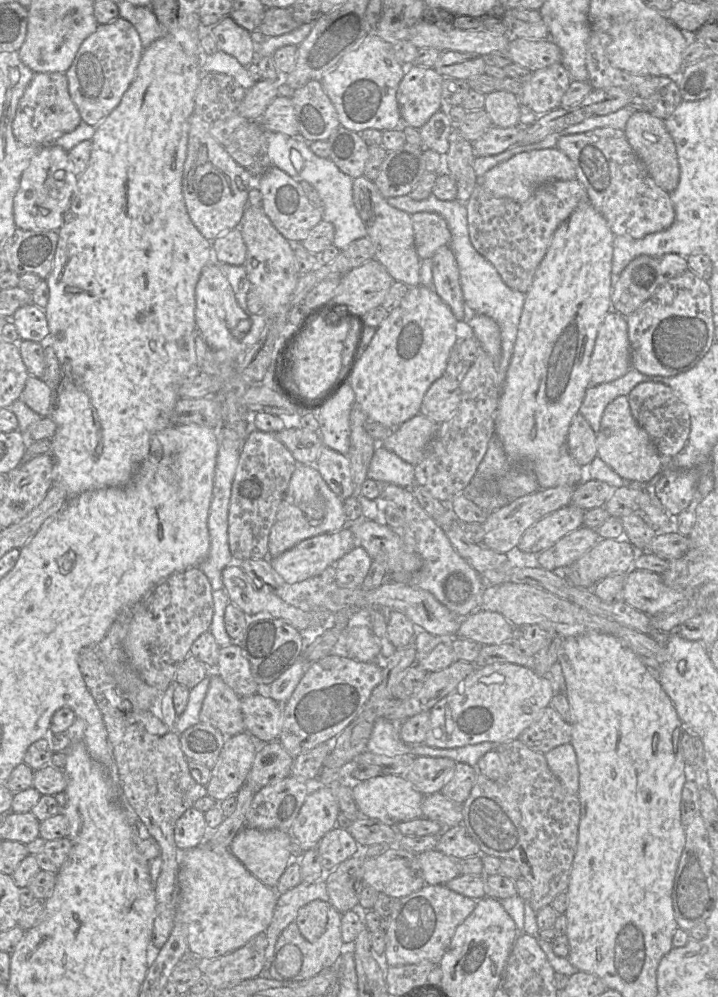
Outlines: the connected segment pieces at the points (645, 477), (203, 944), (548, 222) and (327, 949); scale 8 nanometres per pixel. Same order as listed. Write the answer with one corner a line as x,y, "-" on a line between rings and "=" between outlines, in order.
618,396
606,406
596,442
597,455
627,481
653,483
667,465
667,460
660,455
649,435
633,417
627,396
=
200,845
181,852
178,871
178,908
187,927
189,954
200,960
218,958
244,946
250,939
265,932
271,923
278,893
252,875
229,849
213,850
=
576,179
545,182
525,203
496,198
476,185
466,204
469,238
476,251
495,267
509,288
526,294
554,232
583,203
589,203
589,197
=
329,904
326,929
314,942
307,941
301,935
295,921
282,931
275,944
275,953
287,944
296,945
302,953
300,971
292,979
287,980
301,981
311,978
337,961
344,944
341,935
342,914

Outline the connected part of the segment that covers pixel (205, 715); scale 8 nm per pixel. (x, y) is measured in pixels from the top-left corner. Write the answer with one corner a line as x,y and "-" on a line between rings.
210,671
209,676
209,687
199,716
200,722
217,728
226,738
245,732
242,698
215,671

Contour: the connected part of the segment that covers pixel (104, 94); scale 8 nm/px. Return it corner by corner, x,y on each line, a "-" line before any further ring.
120,17
98,25
96,31
84,40
65,73
70,97
83,122
96,129
115,109
134,79
143,50
135,27

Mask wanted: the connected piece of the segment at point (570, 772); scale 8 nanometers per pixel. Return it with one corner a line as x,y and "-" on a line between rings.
571,743
559,745
544,754
550,771
569,794
578,795
579,768
576,752

